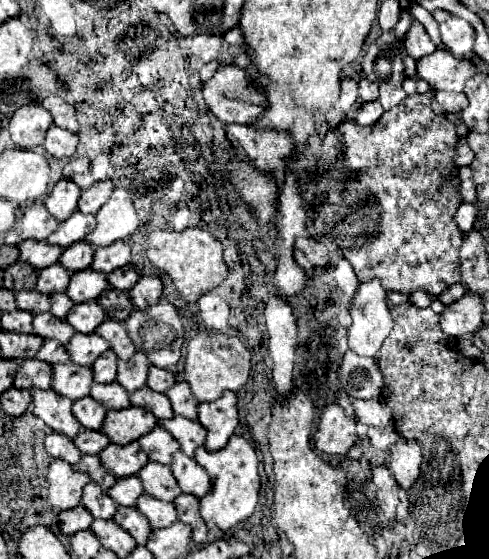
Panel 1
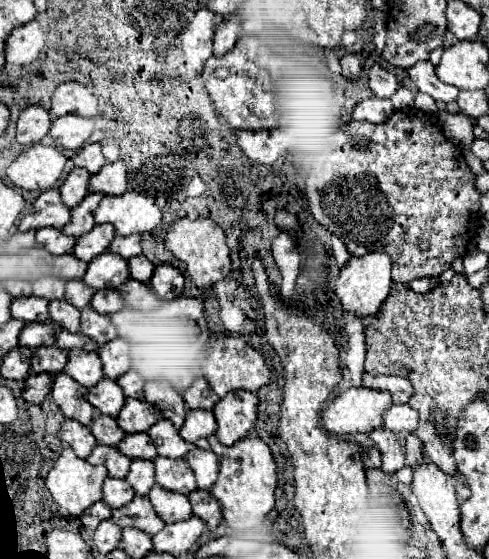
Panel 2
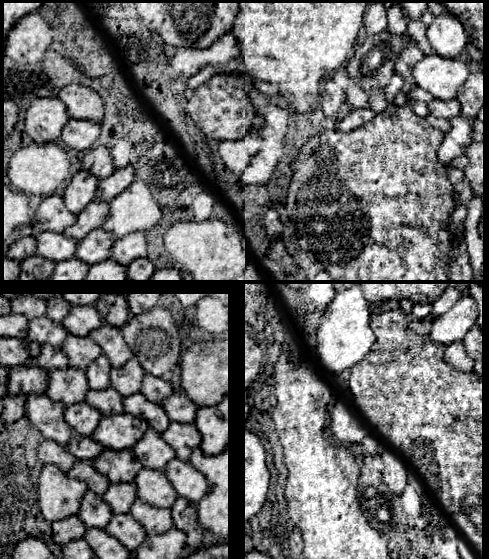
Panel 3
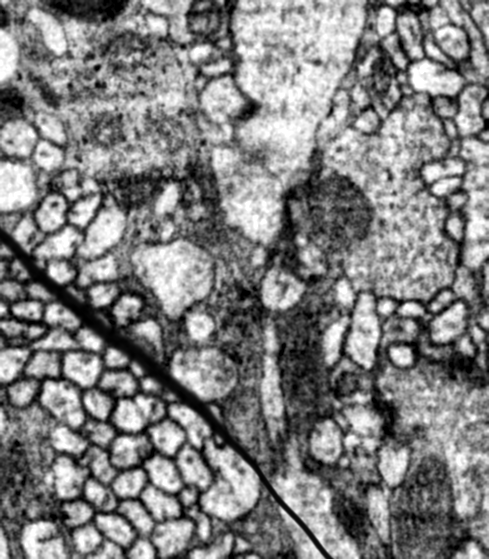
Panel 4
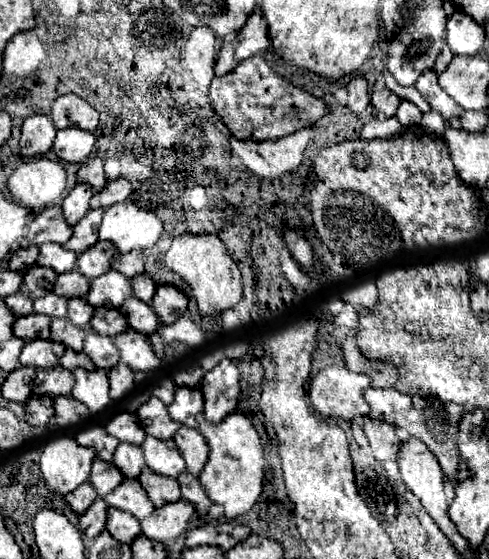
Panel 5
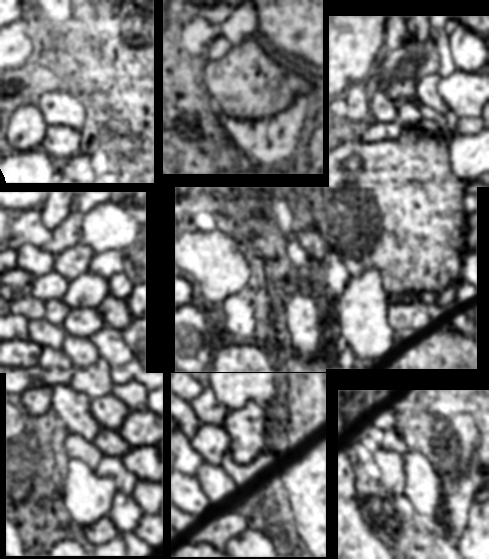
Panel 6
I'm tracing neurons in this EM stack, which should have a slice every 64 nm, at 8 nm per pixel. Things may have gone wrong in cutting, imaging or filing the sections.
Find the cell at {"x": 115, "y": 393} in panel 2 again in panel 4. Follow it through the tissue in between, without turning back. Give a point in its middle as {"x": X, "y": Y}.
{"x": 99, "y": 405}

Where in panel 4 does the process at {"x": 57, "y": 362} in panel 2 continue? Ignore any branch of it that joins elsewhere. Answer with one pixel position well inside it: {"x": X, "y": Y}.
{"x": 43, "y": 365}

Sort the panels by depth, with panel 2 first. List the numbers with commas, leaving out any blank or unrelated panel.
2, 5, 6, 3, 1, 4

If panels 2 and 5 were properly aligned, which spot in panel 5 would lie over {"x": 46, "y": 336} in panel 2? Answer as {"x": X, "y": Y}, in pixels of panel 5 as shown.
{"x": 52, "y": 351}

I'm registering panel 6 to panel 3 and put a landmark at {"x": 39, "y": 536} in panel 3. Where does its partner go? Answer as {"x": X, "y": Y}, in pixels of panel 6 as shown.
{"x": 66, "y": 536}

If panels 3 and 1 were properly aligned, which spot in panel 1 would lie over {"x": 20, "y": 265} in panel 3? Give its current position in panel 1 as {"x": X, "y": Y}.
{"x": 9, "y": 268}

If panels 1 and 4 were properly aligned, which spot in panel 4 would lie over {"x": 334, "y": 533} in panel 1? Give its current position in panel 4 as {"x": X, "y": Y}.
{"x": 329, "y": 539}

